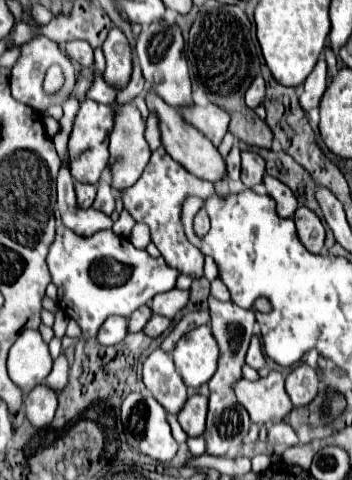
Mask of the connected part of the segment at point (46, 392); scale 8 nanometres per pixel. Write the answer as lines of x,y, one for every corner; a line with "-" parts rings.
47,384
35,386
29,392
29,396
25,398
25,414
27,414
29,422
37,428
51,424
57,406
59,406
57,392

